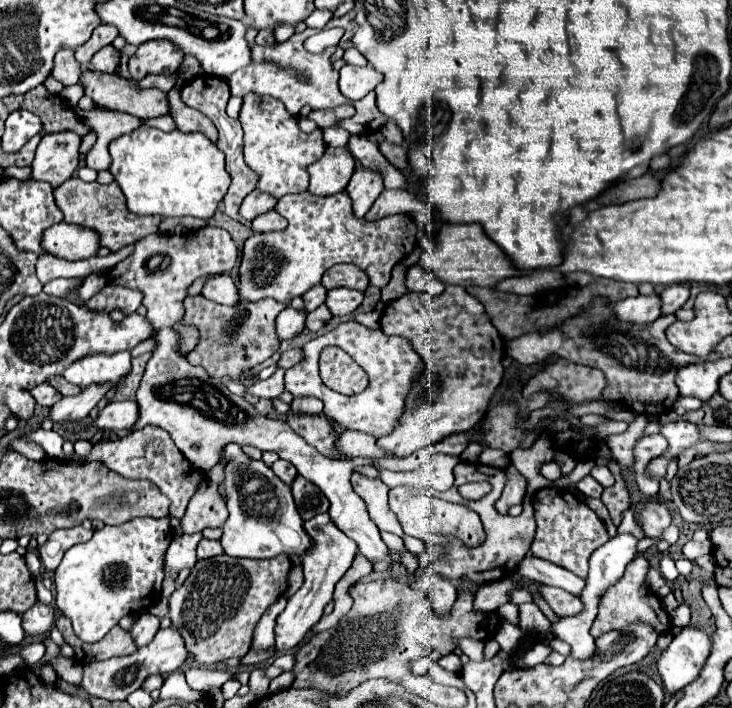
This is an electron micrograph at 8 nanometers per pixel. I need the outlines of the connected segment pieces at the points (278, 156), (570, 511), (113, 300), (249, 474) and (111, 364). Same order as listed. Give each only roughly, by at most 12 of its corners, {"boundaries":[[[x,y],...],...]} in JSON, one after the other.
{"boundaries":[[[272,96],[242,98],[244,158],[258,190],[308,190],[322,130],[302,132]],[[570,490],[534,494],[532,554],[584,578],[606,528]],[[106,284],[90,300],[78,288],[66,294],[76,306],[110,314],[134,314],[142,304],[142,292]],[[226,448],[232,558],[310,548],[290,486]],[[130,352],[88,354],[62,376],[80,388],[118,382]]]}

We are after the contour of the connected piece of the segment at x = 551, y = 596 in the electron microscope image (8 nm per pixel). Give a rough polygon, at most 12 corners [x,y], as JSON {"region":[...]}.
{"region":[[538,586],[538,592],[558,616],[574,616],[582,610],[578,596]]}

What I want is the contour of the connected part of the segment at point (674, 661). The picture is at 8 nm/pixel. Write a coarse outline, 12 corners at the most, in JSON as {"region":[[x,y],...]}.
{"region":[[684,626],[656,660],[664,688],[690,684],[712,640]]}

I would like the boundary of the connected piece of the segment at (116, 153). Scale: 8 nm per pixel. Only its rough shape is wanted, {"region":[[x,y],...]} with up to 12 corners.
{"region":[[200,132],[112,140],[134,214],[216,214],[224,154]]}

